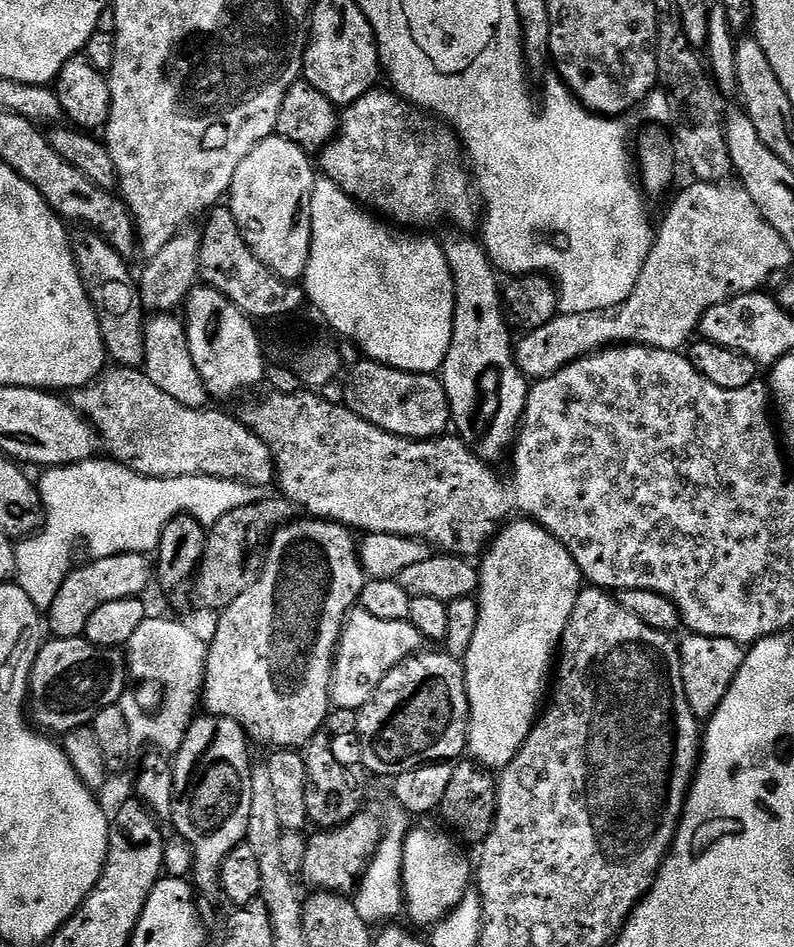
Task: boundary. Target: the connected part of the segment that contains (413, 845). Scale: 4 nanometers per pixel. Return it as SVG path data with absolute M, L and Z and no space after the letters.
M428 822L417 823L420 824L417 828L416 825L409 827L408 837L404 840L404 904L414 923L435 926L448 913L453 912L469 891L474 880L474 864L471 859L468 861L467 854L463 852L465 849L451 831L424 823Z

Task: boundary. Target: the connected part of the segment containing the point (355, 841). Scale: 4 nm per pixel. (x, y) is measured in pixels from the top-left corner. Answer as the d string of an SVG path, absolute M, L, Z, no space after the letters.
M365 810L342 826L317 831L317 836L308 840L302 880L313 884L311 887L316 890L351 893L380 844L384 826L383 819L379 820L371 810Z

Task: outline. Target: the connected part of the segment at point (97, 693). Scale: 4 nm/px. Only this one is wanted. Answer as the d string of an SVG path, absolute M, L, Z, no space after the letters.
M83 636L62 638L61 640L45 639L40 645L40 653L36 655L36 661L32 667L32 677L28 679L31 719L41 729L47 730L49 733L57 732L57 734L91 725L92 718L97 712L110 707L111 704L120 703L120 695L123 694L124 685L127 683L128 665L123 651L96 646L85 640Z

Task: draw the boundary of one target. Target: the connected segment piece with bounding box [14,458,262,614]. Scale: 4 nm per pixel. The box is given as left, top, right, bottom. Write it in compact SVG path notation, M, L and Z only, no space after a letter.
M111 458L83 460L81 464L61 464L47 469L44 477L38 480L40 497L44 503L44 526L39 532L21 539L16 545L18 570L14 583L34 602L34 606L46 614L62 590L62 582L74 567L76 540L81 540L92 551L97 560L107 556L121 556L124 552L152 554L160 547L162 530L176 516L193 516L198 523L211 526L230 510L238 506L250 506L261 499L261 489L251 484L241 484L238 480L223 480L217 476L143 476L130 470L124 464L117 464Z

